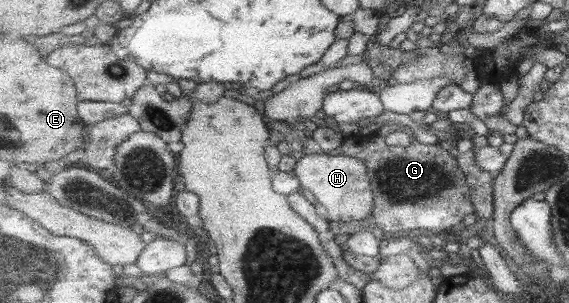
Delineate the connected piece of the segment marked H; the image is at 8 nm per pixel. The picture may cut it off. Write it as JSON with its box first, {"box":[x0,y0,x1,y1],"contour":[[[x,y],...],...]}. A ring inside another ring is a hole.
{"box":[294,153,375,223],"contour":[[[306,153],[298,160],[294,171],[329,221],[359,223],[370,219],[375,195],[368,166],[361,159],[336,153]]]}

